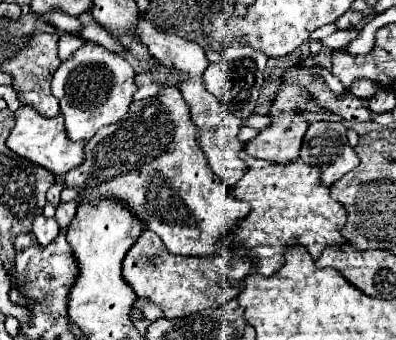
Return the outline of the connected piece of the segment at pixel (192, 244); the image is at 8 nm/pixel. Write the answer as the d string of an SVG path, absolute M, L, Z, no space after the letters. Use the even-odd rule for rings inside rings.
M162 84L154 98L134 102L126 118L118 124L102 128L84 148L84 162L62 176L64 188L78 190L76 202L100 202L104 198L120 200L146 228L156 232L172 254L182 256L208 256L216 254L216 240L228 236L230 228L250 212L250 204L238 202L230 190L214 176L206 156L200 148L198 128L190 120L190 106L176 86Z

